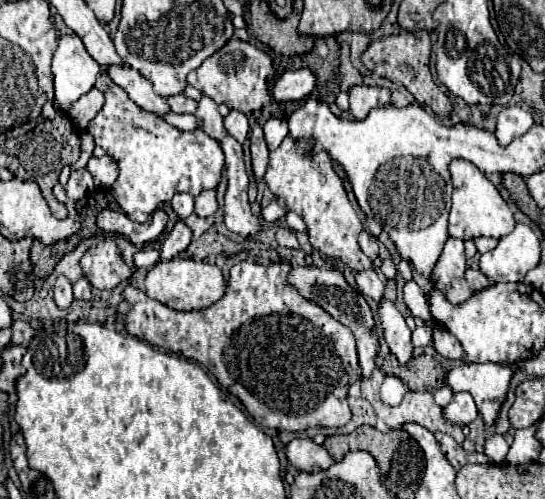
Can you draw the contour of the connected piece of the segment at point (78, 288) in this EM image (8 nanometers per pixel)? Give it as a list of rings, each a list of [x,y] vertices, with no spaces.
[[[80,278],[76,284],[74,284],[74,298],[76,300],[90,300],[92,298],[92,286],[86,278]]]

